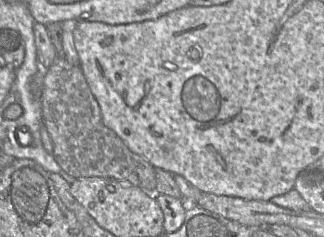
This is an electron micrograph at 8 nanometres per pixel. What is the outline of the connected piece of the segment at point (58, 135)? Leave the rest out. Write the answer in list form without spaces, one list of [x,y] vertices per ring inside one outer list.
[[[58,56],[48,69],[43,70],[43,125],[53,143],[53,157],[62,170],[73,178],[100,177],[127,181],[146,192],[155,193],[155,168],[132,152],[114,131],[104,125],[100,106],[81,67]]]

